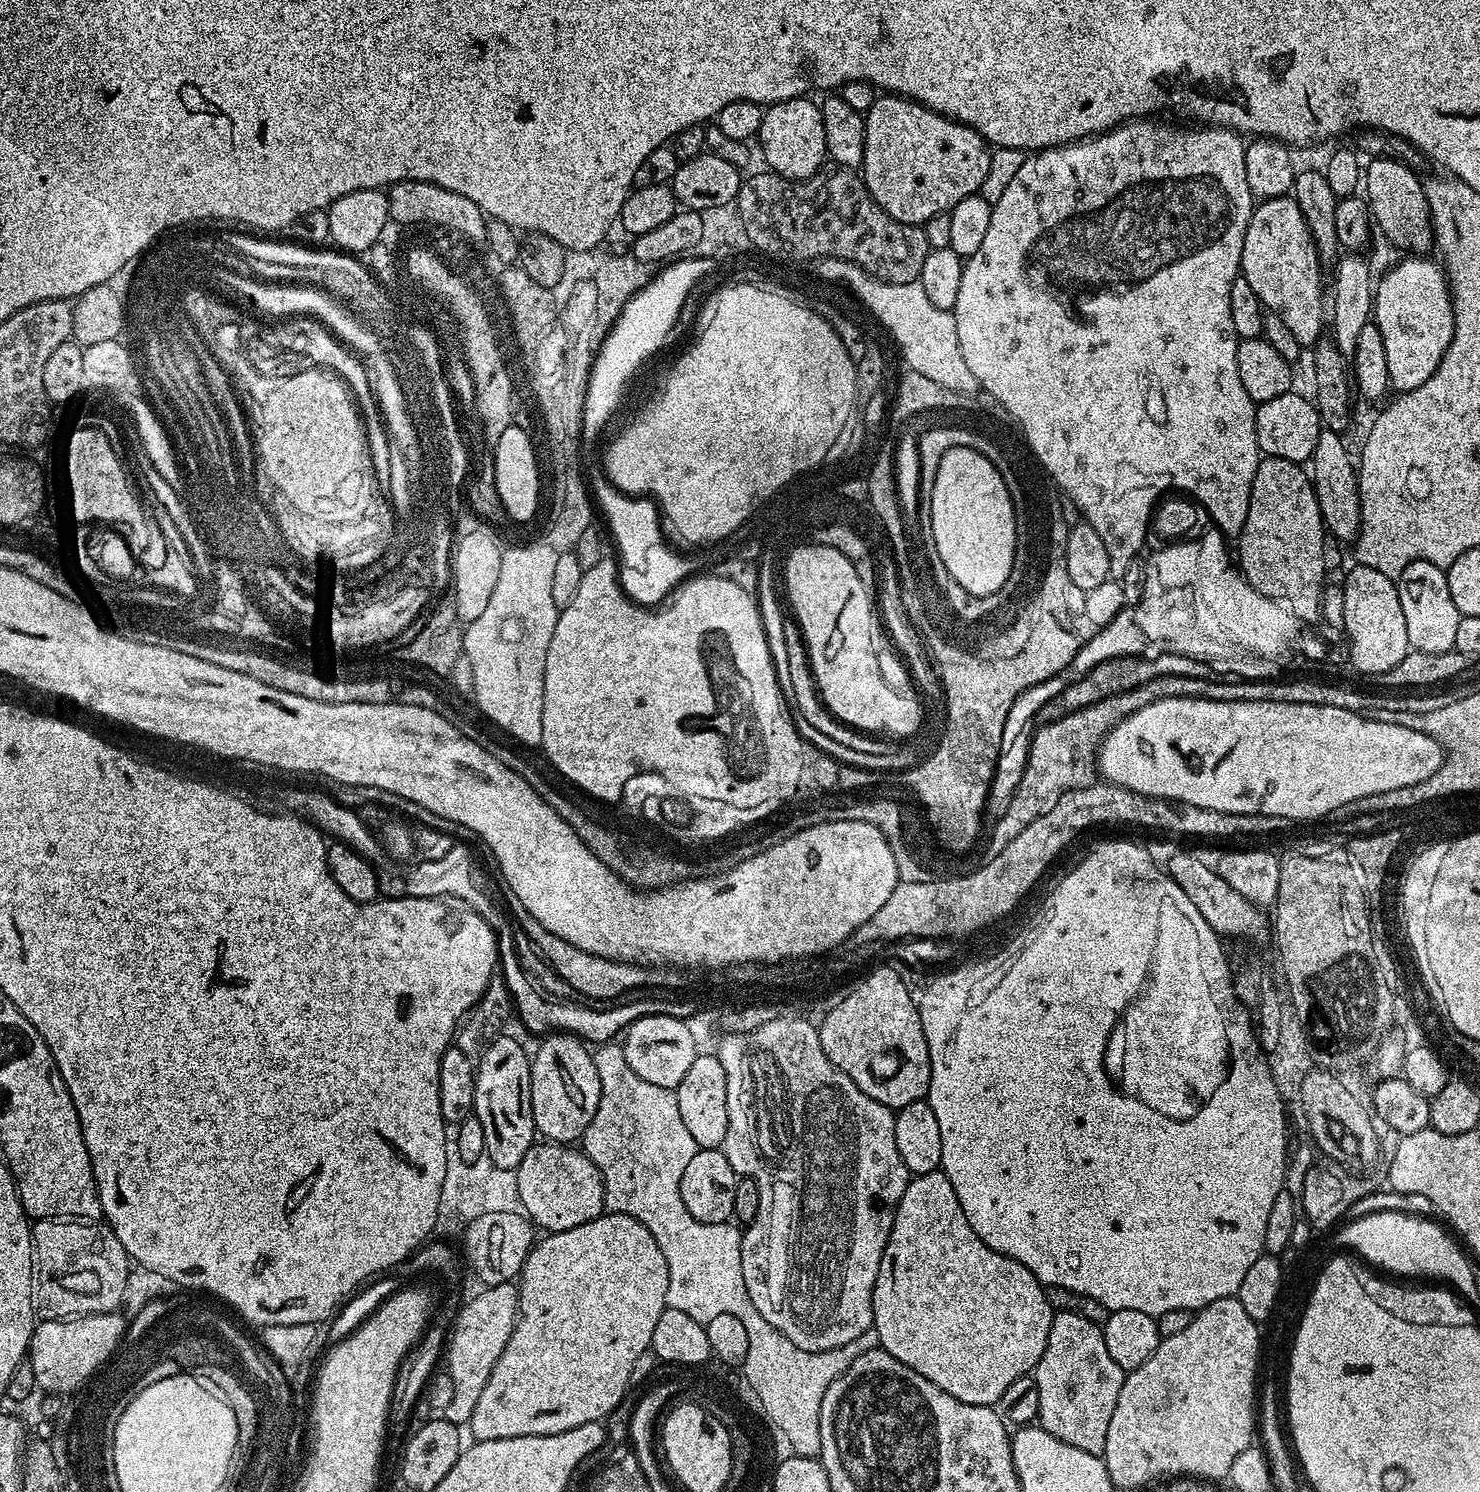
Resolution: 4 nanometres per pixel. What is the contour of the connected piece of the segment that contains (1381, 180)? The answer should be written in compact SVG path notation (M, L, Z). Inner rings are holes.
M1372 158L1367 161L1366 171L1362 176L1362 188L1366 193L1368 210L1377 229L1384 231L1384 236L1396 248L1401 248L1404 254L1428 254L1433 251L1434 237L1432 235L1432 215L1426 202L1426 194L1421 177L1408 168L1403 161L1395 158Z

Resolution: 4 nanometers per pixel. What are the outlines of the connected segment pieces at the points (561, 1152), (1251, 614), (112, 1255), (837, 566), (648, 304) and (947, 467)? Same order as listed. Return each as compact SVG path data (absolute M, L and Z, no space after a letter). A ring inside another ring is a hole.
M537 1142L526 1152L514 1171L523 1213L545 1233L572 1230L575 1226L593 1221L605 1211L605 1188L601 1172L577 1147Z
M1222 532L1208 536L1200 544L1175 541L1152 553L1142 564L1140 601L1135 605L1135 612L1142 632L1149 645L1154 644L1159 653L1186 654L1190 658L1205 660L1212 670L1220 676L1237 679L1266 680L1281 675L1282 658L1289 655L1292 644L1292 611L1286 604L1276 606L1276 600L1270 604L1256 594L1244 583L1243 575L1230 564L1226 538ZM1262 610L1268 617L1262 618ZM1276 614L1277 619L1270 616Z
M60 1218L32 1224L34 1296L45 1320L115 1312L123 1302L122 1292L130 1257L107 1223Z
M804 548L804 552L787 553L786 559L783 561L784 566L784 582L788 586L788 600L792 603L792 612L795 623L800 625L800 630L804 634L804 642L808 646L808 658L811 663L812 674L815 677L815 686L818 689L820 699L823 700L826 707L836 718L845 725L851 726L853 729L859 730L864 734L883 734L888 738L908 738L911 735L912 726L915 725L916 707L921 705L921 701L917 697L903 696L896 688L891 688L889 681L882 674L876 672L876 660L872 656L872 615L868 612L868 599L864 597L863 589L859 589L858 582L852 576L851 571L844 564L844 560L840 560L840 556L836 556L836 552L824 552L824 548Z
M670 264L665 265L647 285L627 300L602 342L591 365L583 403L580 430L583 443L599 440L622 402L622 392L628 380L646 360L663 348L675 324L679 323L681 316L676 313L678 306L670 304L670 280L684 280L684 270L674 270Z
M959 447L946 450L942 454L942 462L938 462L938 474L934 478L930 507L932 507L932 525L930 525L930 531L936 543L938 554L941 555L942 562L945 563L946 570L952 575L954 582L958 582L958 586L962 586L962 590L966 590L971 596L989 596L997 592L999 587L1006 582L1006 578L1010 574L1012 563L1016 557L1016 516L1011 496L1007 492L1006 482L1000 477L995 465L991 464L987 458L974 449Z

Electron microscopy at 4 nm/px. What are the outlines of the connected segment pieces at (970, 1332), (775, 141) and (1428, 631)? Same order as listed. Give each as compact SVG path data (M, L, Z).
M937 1170L909 1179L896 1207L894 1226L890 1230L886 1250L878 1266L878 1278L872 1295L872 1327L878 1330L880 1347L884 1351L898 1358L898 1362L910 1366L910 1370L918 1370L922 1378L930 1378L930 1382L934 1382L938 1390L946 1390L946 1394L958 1398L958 1402L996 1406L999 1405L1002 1394L1006 1394L1006 1386L1010 1386L1010 1382L1015 1382L1018 1378L1029 1375L1042 1358L1042 1350L1046 1350L1046 1338L1050 1338L1053 1315L1053 1306L1040 1279L1029 1268L1022 1266L1022 1262L1006 1254L998 1254L998 1250L990 1250L990 1246L986 1246L986 1242L982 1242L982 1238L974 1234L970 1222L966 1222L966 1214L962 1214L958 1194L954 1194L954 1186L950 1186L950 1178L946 1178L944 1172Z
M799 96L786 102L770 104L764 108L764 117L758 137L760 148L764 151L764 160L769 169L788 180L809 180L811 176L825 167L828 151L826 150L826 130L822 130L822 114L819 103L812 98Z
M1425 560L1410 562L1400 576L1395 577L1398 602L1402 602L1402 615L1406 618L1408 647L1414 651L1442 654L1454 649L1454 637L1458 631L1460 611L1450 598L1448 573Z

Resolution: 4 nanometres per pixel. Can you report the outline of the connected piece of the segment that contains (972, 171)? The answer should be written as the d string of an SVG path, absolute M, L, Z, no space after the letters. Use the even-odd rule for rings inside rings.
M895 94L877 95L874 106L870 106L870 110L864 113L864 162L862 165L862 179L868 188L868 193L874 198L874 202L878 202L878 206L882 206L882 210L886 210L886 214L893 216L898 222L923 226L927 220L934 218L934 214L949 213L958 202L962 202L962 198L977 195L981 186L983 186L983 179L986 178L990 167L991 156L992 153L988 141L983 140L969 124L959 124L957 120L952 120L949 116L938 114L934 110L930 110L913 100L907 100L904 96Z

